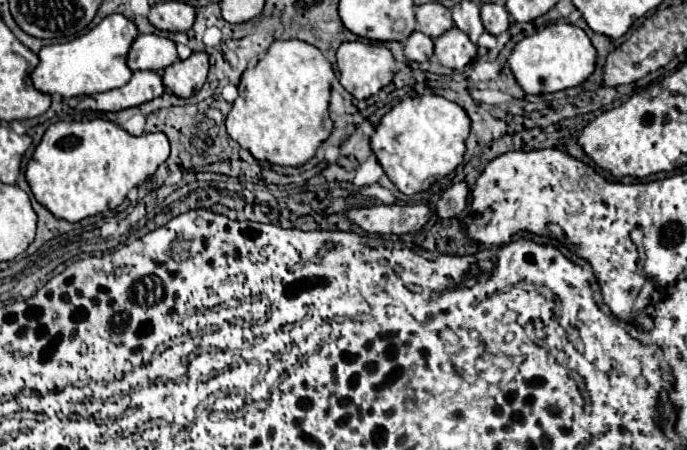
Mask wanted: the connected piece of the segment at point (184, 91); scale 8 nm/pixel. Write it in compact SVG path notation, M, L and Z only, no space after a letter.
M205 51L193 53L189 59L177 59L163 71L163 83L179 97L191 97L207 81L209 55Z

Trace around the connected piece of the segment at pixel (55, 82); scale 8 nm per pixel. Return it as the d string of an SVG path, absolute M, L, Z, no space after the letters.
M121 13L107 15L99 25L95 25L89 33L61 45L47 45L39 51L41 63L37 71L33 71L33 85L47 93L59 93L61 97L77 97L77 95L93 95L109 89L123 87L131 81L133 71L127 65L129 49L139 35L137 25Z

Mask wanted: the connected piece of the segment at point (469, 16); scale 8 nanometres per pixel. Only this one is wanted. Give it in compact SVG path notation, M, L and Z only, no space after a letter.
M461 1L451 11L453 11L455 25L461 31L465 31L473 43L477 43L479 35L485 31L483 23L481 23L481 17L479 17L479 7L471 1Z

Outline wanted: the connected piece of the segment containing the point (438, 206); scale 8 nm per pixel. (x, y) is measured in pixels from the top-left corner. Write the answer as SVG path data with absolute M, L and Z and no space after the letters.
M455 183L449 189L443 191L443 195L439 197L439 201L435 203L435 217L439 219L449 219L459 215L465 207L467 207L467 185L465 183Z

